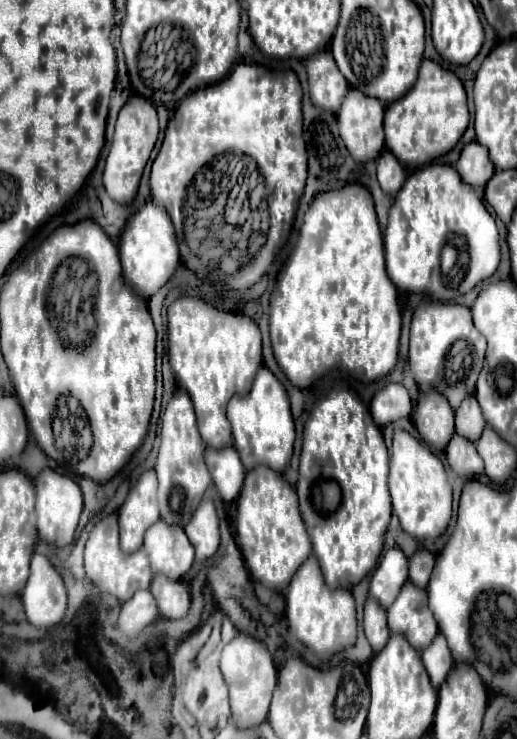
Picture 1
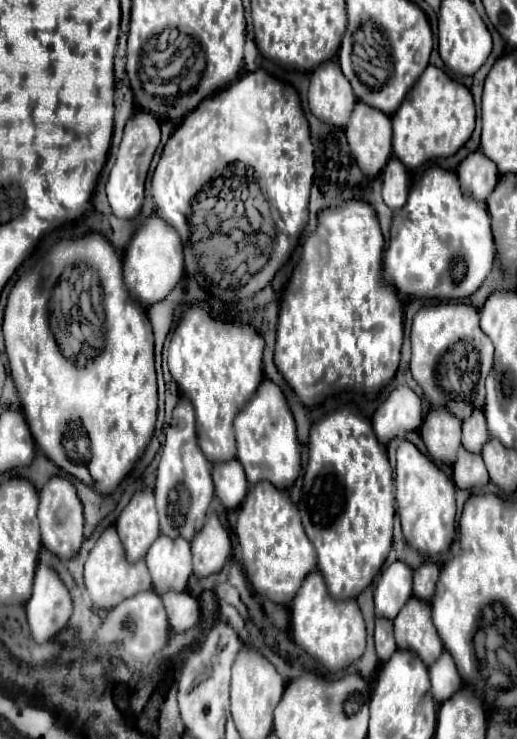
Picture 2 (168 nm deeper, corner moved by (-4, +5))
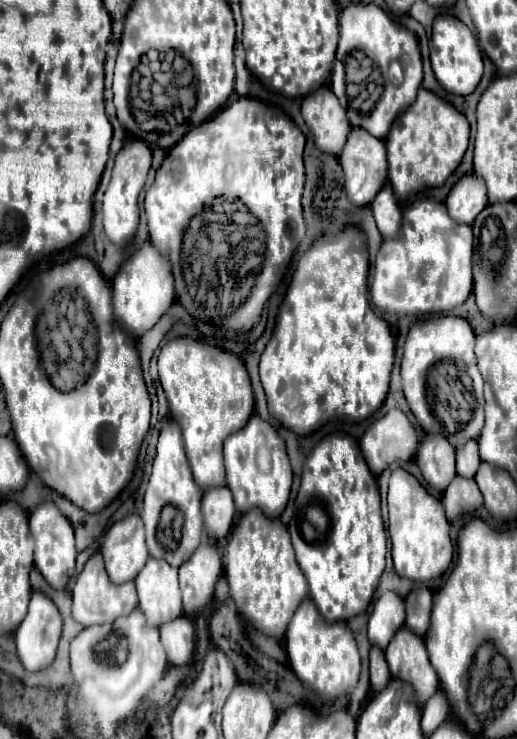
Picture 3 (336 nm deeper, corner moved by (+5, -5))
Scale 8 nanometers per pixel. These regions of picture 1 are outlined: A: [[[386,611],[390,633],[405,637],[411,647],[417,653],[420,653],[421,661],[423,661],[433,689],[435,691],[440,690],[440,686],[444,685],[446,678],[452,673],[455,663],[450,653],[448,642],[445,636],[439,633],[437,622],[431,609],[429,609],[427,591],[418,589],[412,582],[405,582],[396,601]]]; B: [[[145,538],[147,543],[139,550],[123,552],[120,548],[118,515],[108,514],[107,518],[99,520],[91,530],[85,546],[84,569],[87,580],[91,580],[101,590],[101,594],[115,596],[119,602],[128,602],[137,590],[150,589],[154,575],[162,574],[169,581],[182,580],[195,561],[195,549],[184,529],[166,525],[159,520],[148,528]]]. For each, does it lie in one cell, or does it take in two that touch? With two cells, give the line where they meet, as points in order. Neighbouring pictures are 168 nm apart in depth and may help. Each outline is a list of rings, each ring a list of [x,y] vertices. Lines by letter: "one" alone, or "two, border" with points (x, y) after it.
A: two, border (438, 632), (431, 643), (419, 652)
B: two, border (143, 547), (148, 558), (149, 568), (154, 574)

